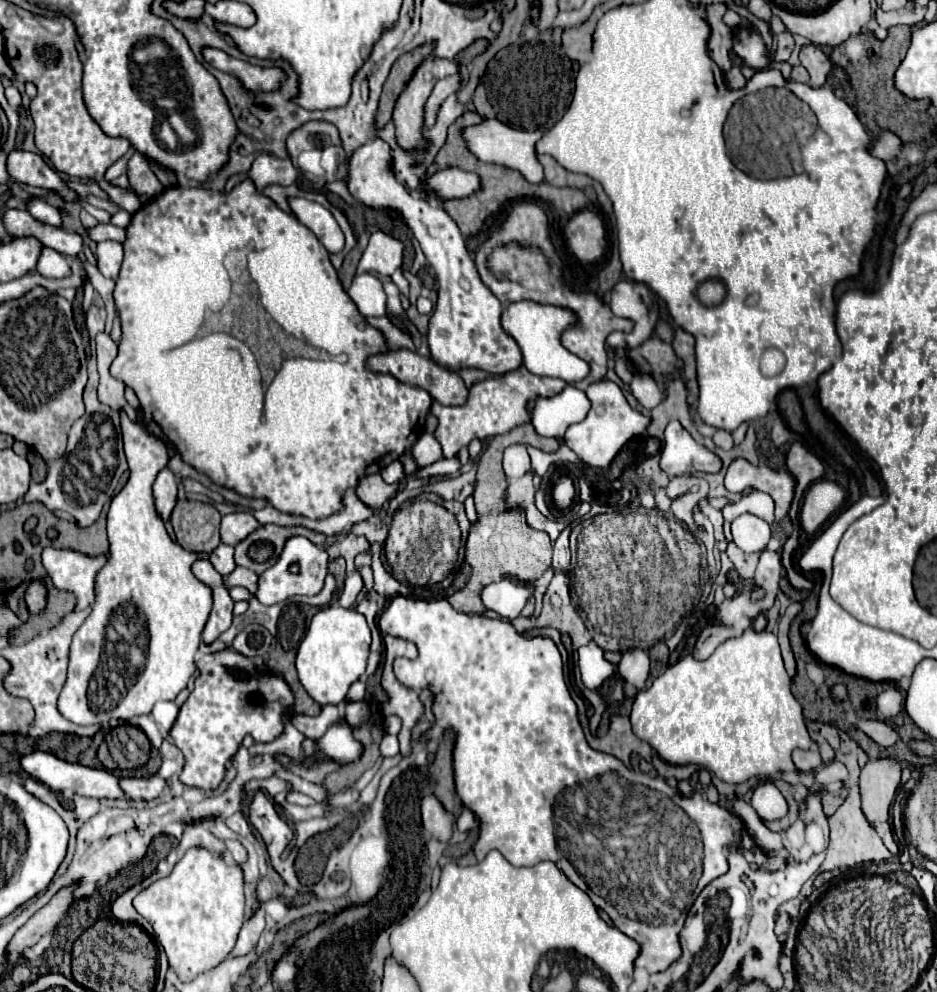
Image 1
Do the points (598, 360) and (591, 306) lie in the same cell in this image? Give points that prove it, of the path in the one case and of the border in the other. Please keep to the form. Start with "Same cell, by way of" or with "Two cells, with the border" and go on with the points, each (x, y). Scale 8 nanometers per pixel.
Same cell, by way of (591, 326)

